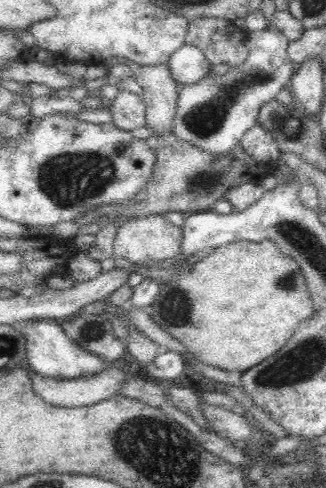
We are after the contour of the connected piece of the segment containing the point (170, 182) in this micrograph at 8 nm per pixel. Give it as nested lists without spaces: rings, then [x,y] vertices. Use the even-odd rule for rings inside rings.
[[[171,133],[159,136],[158,139],[154,141],[154,148],[156,150],[156,161],[153,167],[152,176],[150,177],[147,187],[140,194],[137,194],[136,198],[120,204],[107,204],[95,208],[94,210],[86,211],[73,220],[81,225],[93,224],[93,221],[97,221],[99,217],[105,215],[105,217],[111,219],[112,223],[121,224],[131,218],[153,214],[166,214],[168,211],[179,211],[184,213],[184,215],[192,212],[202,212],[212,209],[215,201],[217,201],[219,197],[223,197],[225,191],[229,189],[229,187],[235,187],[235,185],[247,181],[262,185],[266,176],[269,176],[273,171],[274,162],[264,163],[253,160],[251,156],[243,151],[241,144],[237,144],[226,156],[213,156],[213,154],[205,152],[201,150],[201,148],[185,140],[179,139],[175,134]]]

